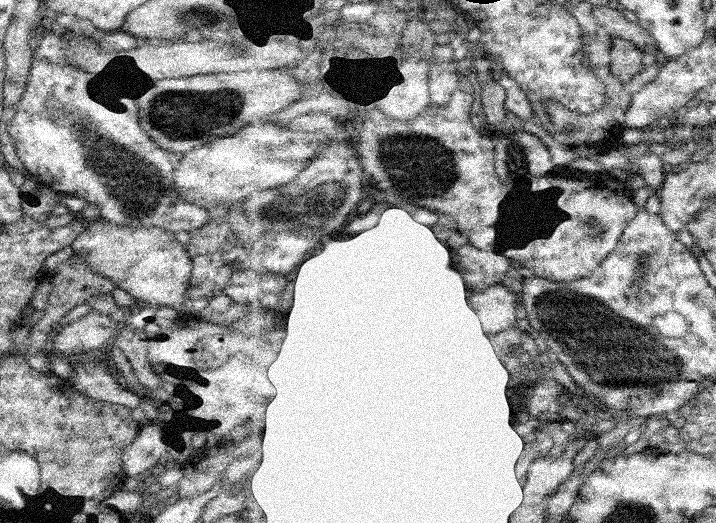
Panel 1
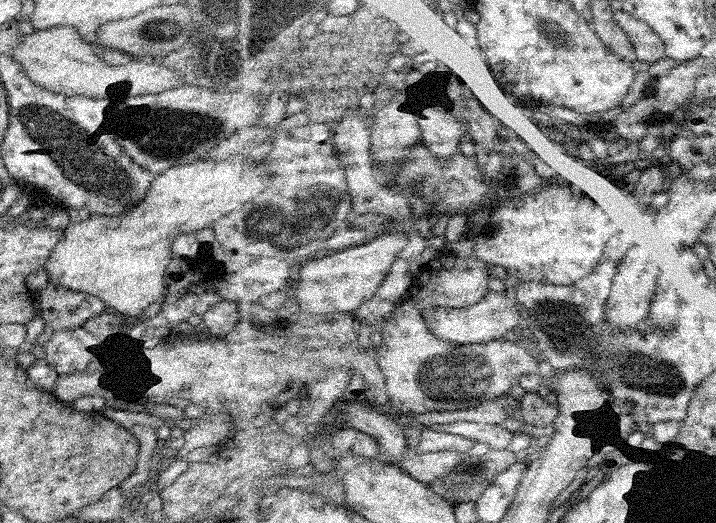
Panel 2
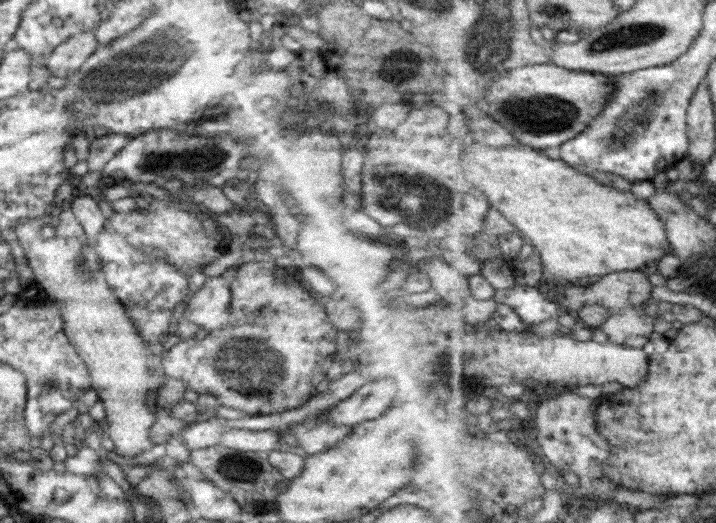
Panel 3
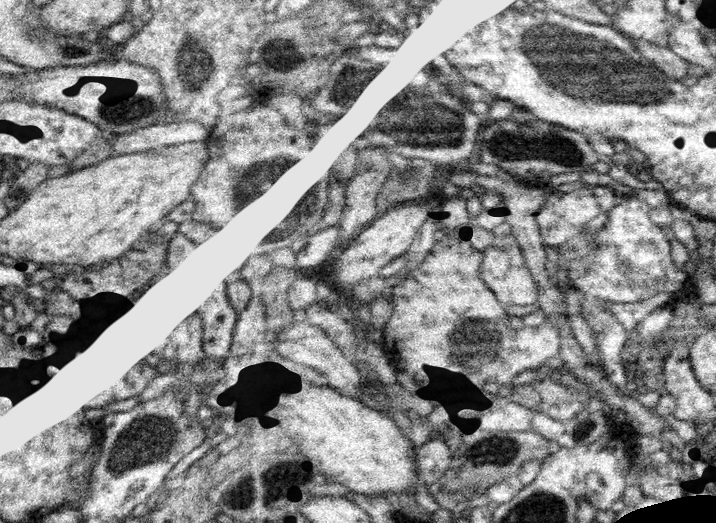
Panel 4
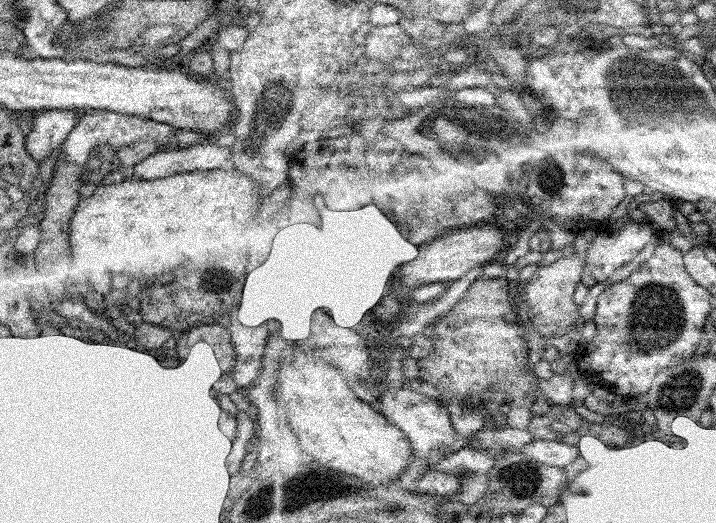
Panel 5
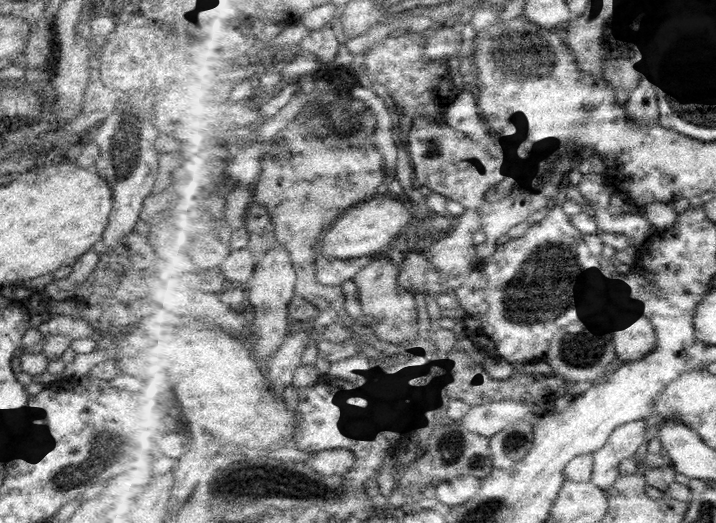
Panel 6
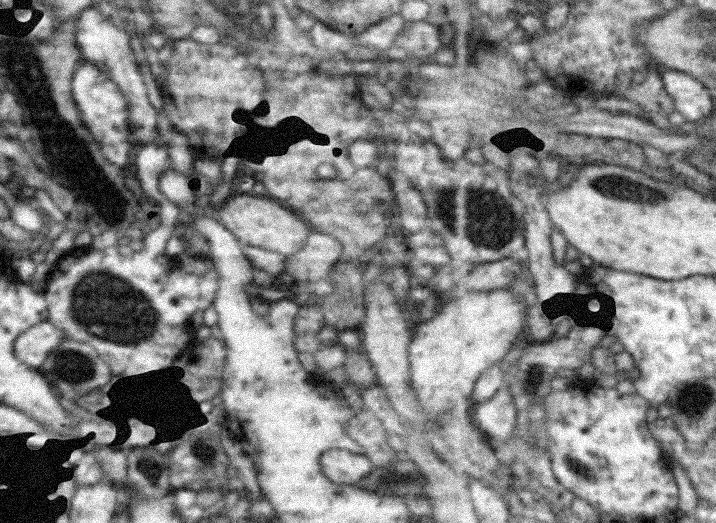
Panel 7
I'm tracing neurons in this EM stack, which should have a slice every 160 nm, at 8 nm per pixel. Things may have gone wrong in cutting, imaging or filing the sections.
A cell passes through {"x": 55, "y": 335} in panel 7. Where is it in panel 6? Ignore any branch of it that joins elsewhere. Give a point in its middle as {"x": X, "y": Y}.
{"x": 633, "y": 335}

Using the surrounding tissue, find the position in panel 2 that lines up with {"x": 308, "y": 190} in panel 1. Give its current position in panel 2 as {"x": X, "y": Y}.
{"x": 294, "y": 206}

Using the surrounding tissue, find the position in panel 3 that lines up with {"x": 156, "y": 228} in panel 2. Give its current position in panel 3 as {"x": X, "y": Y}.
{"x": 541, "y": 205}

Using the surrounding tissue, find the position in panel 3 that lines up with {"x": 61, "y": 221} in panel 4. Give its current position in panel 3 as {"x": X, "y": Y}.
{"x": 621, "y": 229}

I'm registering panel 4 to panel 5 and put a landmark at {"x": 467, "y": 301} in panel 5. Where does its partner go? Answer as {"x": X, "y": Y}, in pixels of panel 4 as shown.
{"x": 426, "y": 273}

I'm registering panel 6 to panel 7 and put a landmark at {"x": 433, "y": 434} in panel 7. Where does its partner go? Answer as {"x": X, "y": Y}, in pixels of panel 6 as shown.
{"x": 226, "y": 438}

